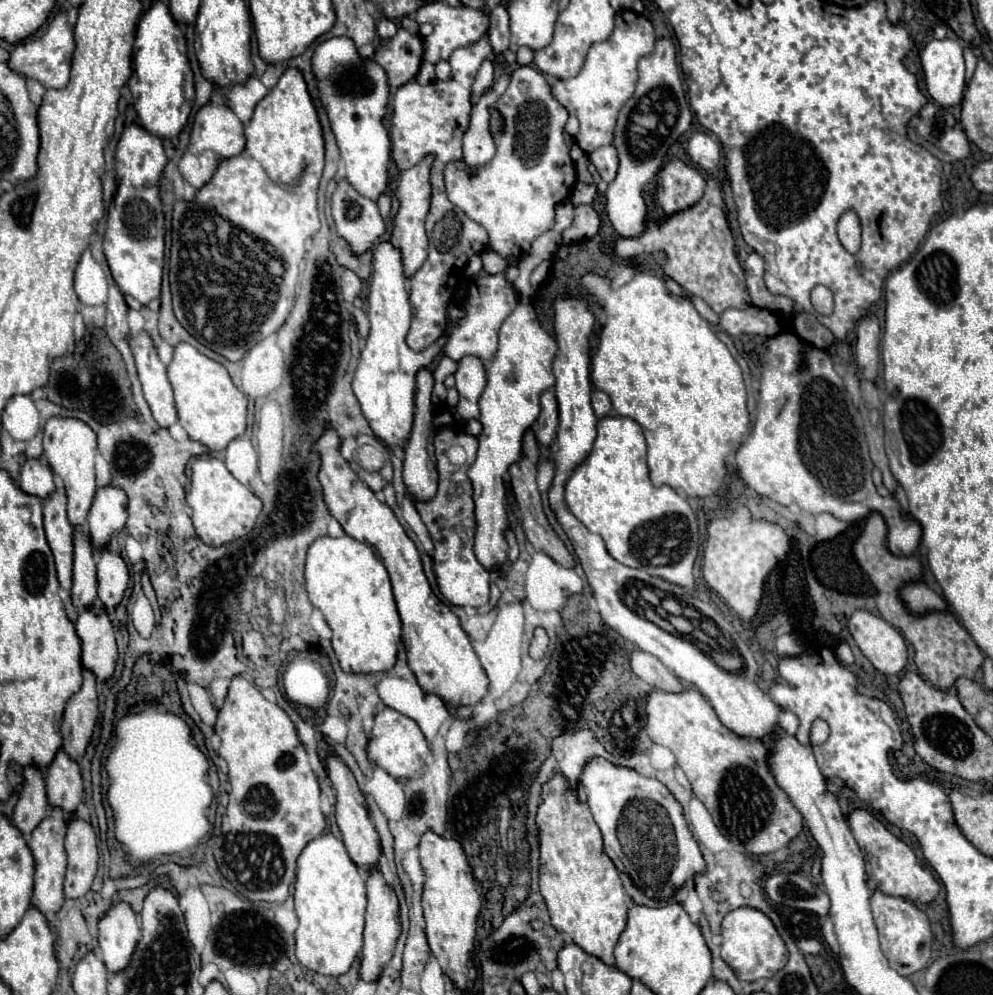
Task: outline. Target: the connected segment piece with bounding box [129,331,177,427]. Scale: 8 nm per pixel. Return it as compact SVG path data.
M147 331L131 333L129 335L129 347L135 357L139 381L143 385L145 401L151 407L151 413L155 421L161 427L169 427L177 421L177 409L173 401L173 389L165 373L165 365L161 363L157 349L153 347L153 341Z

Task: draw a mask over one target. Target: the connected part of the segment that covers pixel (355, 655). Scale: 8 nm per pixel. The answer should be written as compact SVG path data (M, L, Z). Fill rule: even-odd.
M349 535L317 537L307 549L305 583L309 601L317 607L333 631L333 649L347 673L389 671L397 659L401 619L395 607L389 573L375 551Z

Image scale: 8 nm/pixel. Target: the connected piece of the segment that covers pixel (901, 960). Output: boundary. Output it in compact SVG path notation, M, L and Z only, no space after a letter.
M881 891L873 893L871 909L873 909L875 925L879 931L881 951L887 957L891 969L895 969L899 975L907 977L907 975L927 967L931 961L931 941L933 941L933 933L931 933L927 915L921 909L917 909L911 901L905 901L901 897L891 897Z

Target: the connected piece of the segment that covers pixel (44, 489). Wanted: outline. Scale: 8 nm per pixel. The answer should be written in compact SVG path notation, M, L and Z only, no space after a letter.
M29 459L21 469L19 487L21 487L21 491L45 501L55 491L53 473L49 467L43 465L41 459Z

